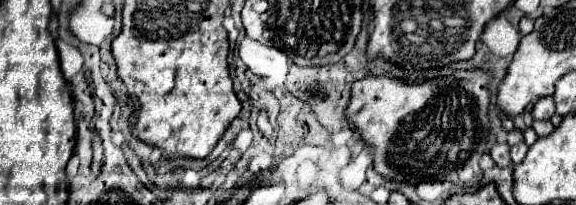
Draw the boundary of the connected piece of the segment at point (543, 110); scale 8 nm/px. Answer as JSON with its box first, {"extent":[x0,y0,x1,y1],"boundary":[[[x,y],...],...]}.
{"extent":[531,96,555,120],"boundary":[[[551,96],[539,98],[531,114],[533,114],[535,120],[549,120],[555,114],[555,102],[553,102],[553,98]]]}

